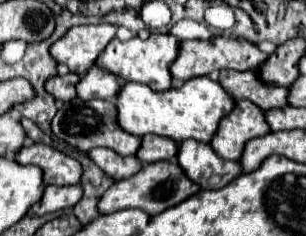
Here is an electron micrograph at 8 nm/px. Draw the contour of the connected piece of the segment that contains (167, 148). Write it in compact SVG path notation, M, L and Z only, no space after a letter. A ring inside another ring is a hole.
M146 134L142 136L142 144L136 152L136 158L142 164L150 164L150 162L158 162L158 160L172 160L178 152L178 146L174 140L170 138L162 138L156 134Z

